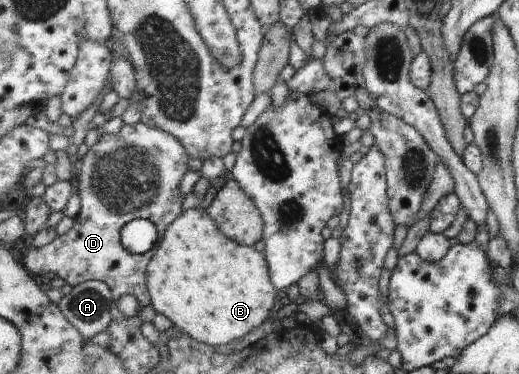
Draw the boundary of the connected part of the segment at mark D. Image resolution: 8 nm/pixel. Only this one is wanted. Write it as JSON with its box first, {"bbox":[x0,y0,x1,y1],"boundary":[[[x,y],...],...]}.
{"bbox":[24,121,190,307],"boundary":[[[142,121],[125,125],[112,135],[103,134],[98,143],[87,151],[79,161],[74,161],[75,170],[73,182],[80,196],[80,211],[72,230],[65,235],[57,235],[48,245],[40,248],[30,248],[24,258],[24,264],[35,277],[54,272],[74,288],[86,281],[105,282],[114,295],[124,296],[126,292],[134,292],[133,296],[144,307],[144,298],[148,294],[147,270],[148,262],[154,258],[155,249],[147,253],[130,252],[123,244],[121,232],[124,226],[136,219],[148,219],[159,230],[161,239],[166,229],[181,214],[184,206],[184,195],[180,192],[182,176],[188,174],[190,155],[186,147],[173,135],[158,127],[148,126]]]}

